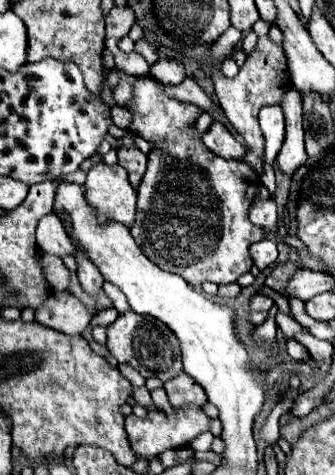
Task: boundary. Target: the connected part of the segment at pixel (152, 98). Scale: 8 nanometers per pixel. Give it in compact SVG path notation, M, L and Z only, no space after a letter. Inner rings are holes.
M151 76L135 80L127 110L133 116L129 130L153 146L149 152L147 172L137 188L137 216L133 228L129 228L131 236L149 260L163 270L179 274L191 286L201 286L207 280L215 284L237 282L237 278L247 274L253 266L249 246L263 240L267 234L265 228L255 226L249 220L249 208L261 186L259 174L243 160L225 160L215 156L203 144L203 132L195 132L195 122L203 110L195 104L167 96L163 84Z

